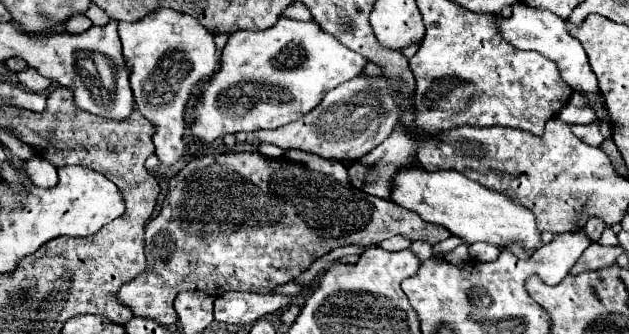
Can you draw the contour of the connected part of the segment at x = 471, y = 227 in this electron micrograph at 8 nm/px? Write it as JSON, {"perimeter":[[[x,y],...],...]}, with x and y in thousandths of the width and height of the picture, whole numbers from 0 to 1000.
{"perimeter":[[[663,494],[647,512],[641,506],[631,518],[622,596],[657,638],[666,638],[676,662],[711,680],[720,704],[739,716],[742,728],[771,722],[790,740],[803,740],[812,722],[828,722],[835,746],[854,746],[860,722],[860,698],[854,692],[851,650],[841,626],[822,614],[800,578],[771,566],[765,548],[742,536],[727,512],[676,518]]]}

